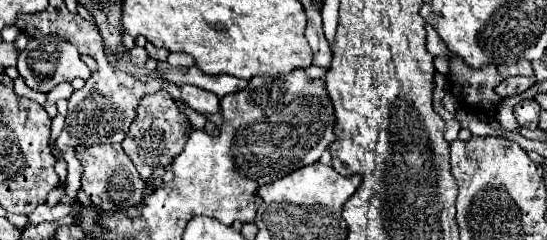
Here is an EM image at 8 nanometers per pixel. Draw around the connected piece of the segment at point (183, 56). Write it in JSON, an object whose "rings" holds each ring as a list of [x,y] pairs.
{"rings":[[[175,51],[175,53],[169,53],[167,63],[169,63],[171,67],[189,67],[189,65],[195,63],[195,59],[193,59],[189,53],[179,53],[179,51]]]}

